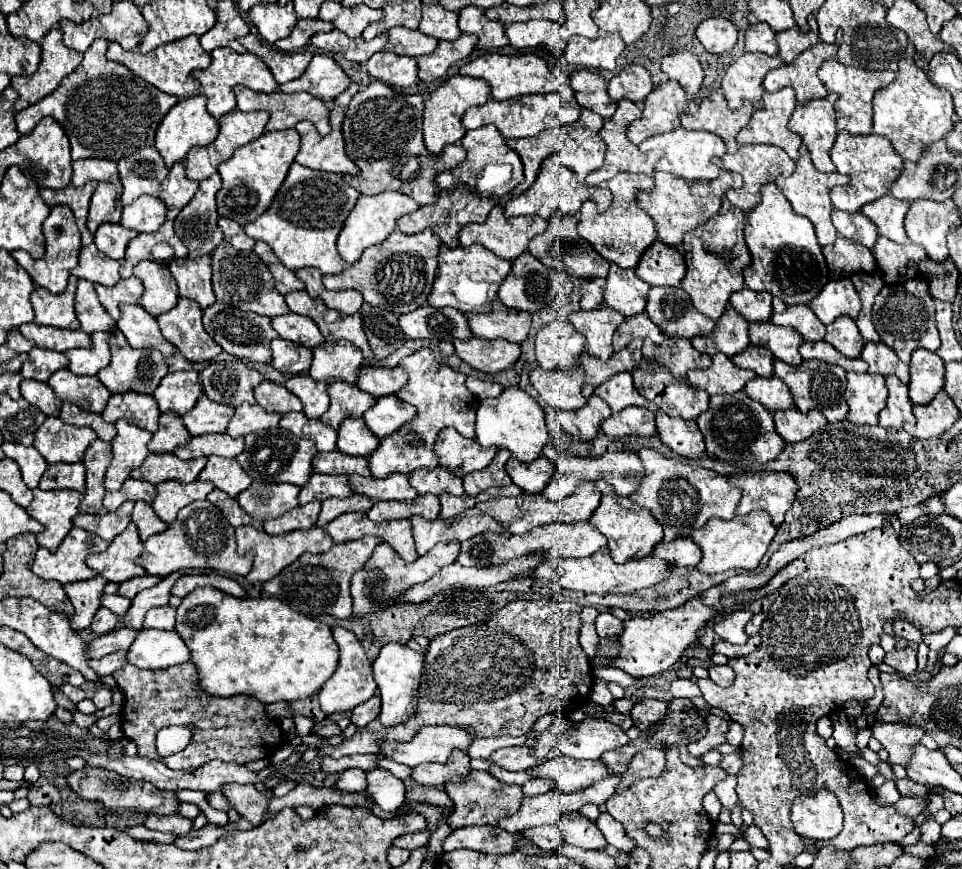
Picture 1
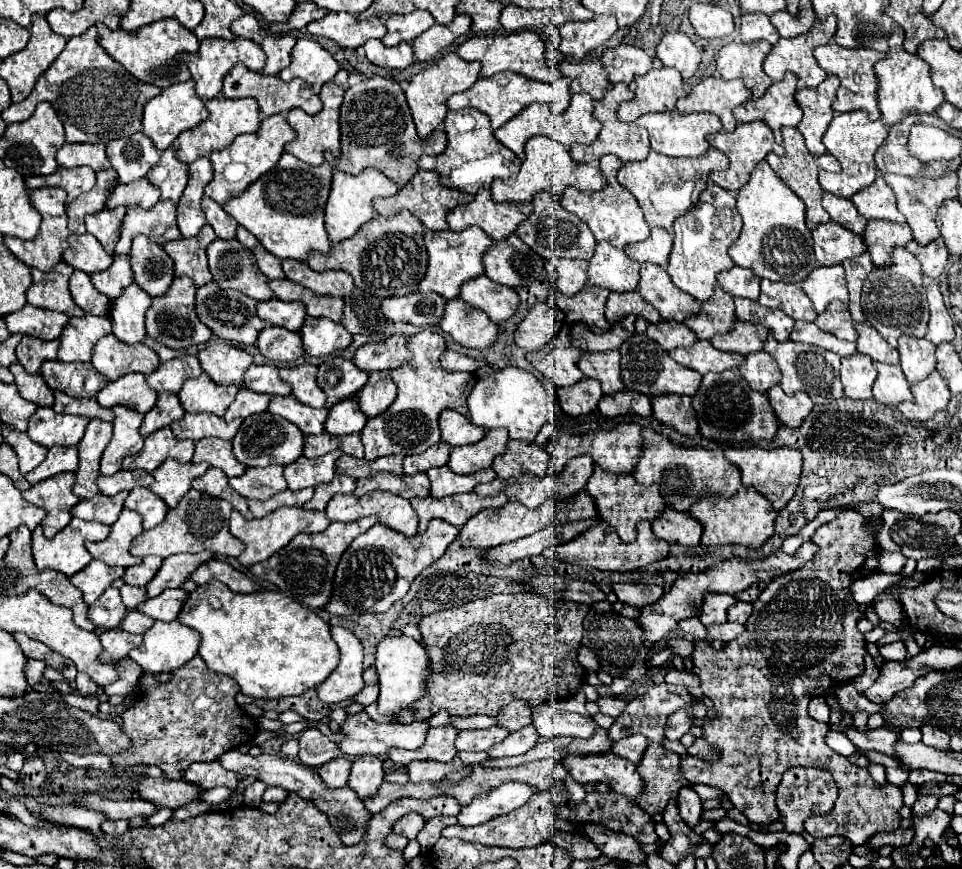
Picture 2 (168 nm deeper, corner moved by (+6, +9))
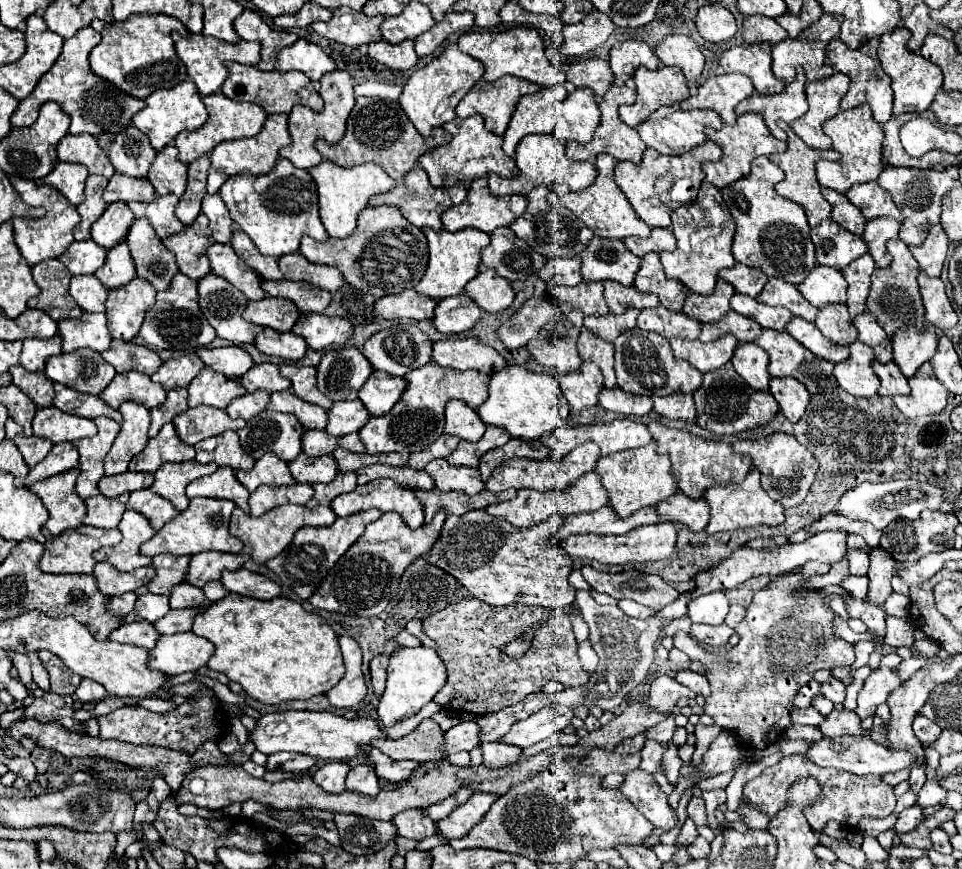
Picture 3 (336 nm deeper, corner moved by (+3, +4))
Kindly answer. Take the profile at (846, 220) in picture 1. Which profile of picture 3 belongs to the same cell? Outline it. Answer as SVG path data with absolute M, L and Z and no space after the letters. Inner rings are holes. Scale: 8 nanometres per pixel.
M823 188L823 196L825 200L831 204L833 212L831 212L831 218L843 226L845 230L857 234L857 236L863 236L863 230L865 230L865 224L867 220L863 218L863 214L847 200L845 194L841 192L835 192L835 190L827 190Z

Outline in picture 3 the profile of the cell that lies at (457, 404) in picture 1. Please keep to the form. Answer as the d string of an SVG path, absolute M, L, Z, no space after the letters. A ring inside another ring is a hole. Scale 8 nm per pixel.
M431 360L425 366L407 372L403 378L407 380L407 390L401 394L399 402L391 408L391 412L379 418L369 418L367 426L359 430L361 442L365 444L369 454L385 454L385 452L411 454L415 450L423 450L443 434L443 414L445 414L445 404L449 400L453 398L463 400L467 406L475 410L487 398L489 376L479 374L475 370L457 372L451 368L441 368Z

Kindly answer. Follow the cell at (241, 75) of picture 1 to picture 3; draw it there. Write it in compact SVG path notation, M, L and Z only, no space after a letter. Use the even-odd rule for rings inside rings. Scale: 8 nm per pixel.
M173 34L175 40L175 50L177 56L183 60L183 64L187 66L187 74L189 78L195 82L197 90L201 96L209 96L221 90L225 78L227 78L227 60L237 60L239 64L247 64L247 66L257 66L259 58L261 58L261 44L259 42L237 42L237 44L227 44L223 40L217 40L213 36L203 36L203 34L191 34L191 36L181 36L181 34Z

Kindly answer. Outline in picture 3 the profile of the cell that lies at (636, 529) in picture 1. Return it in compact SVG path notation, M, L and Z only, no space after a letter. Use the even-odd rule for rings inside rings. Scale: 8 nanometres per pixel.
M651 442L645 448L615 452L611 456L599 458L595 472L599 474L603 488L607 490L609 506L613 508L613 512L619 518L629 518L633 512L637 512L641 508L657 506L661 500L667 500L671 494L677 492L675 478L669 472L671 462L665 454L657 454L655 448L657 448L657 444Z

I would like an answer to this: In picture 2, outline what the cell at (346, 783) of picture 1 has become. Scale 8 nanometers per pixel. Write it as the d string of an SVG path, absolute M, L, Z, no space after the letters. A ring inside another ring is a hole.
M338 757L338 759L332 759L332 761L324 763L318 769L318 773L320 773L322 781L330 789L338 789L338 787L346 787L346 783L348 783L348 769L350 769L350 759Z

